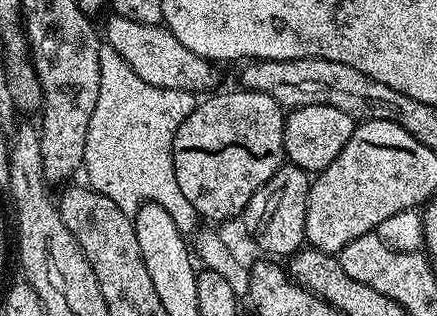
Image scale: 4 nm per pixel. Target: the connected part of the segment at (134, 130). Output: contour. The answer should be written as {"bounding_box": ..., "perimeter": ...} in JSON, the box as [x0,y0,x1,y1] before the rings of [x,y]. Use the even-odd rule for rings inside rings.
{"bounding_box":[82,43,200,234],"perimeter":[[[104,43],[98,49],[100,95],[96,111],[92,111],[92,123],[88,123],[88,143],[82,160],[89,188],[112,199],[120,211],[131,215],[147,203],[164,207],[182,233],[193,234],[199,228],[200,218],[192,203],[184,199],[180,183],[176,183],[174,136],[180,123],[192,115],[195,94],[144,83],[110,45]]]}

